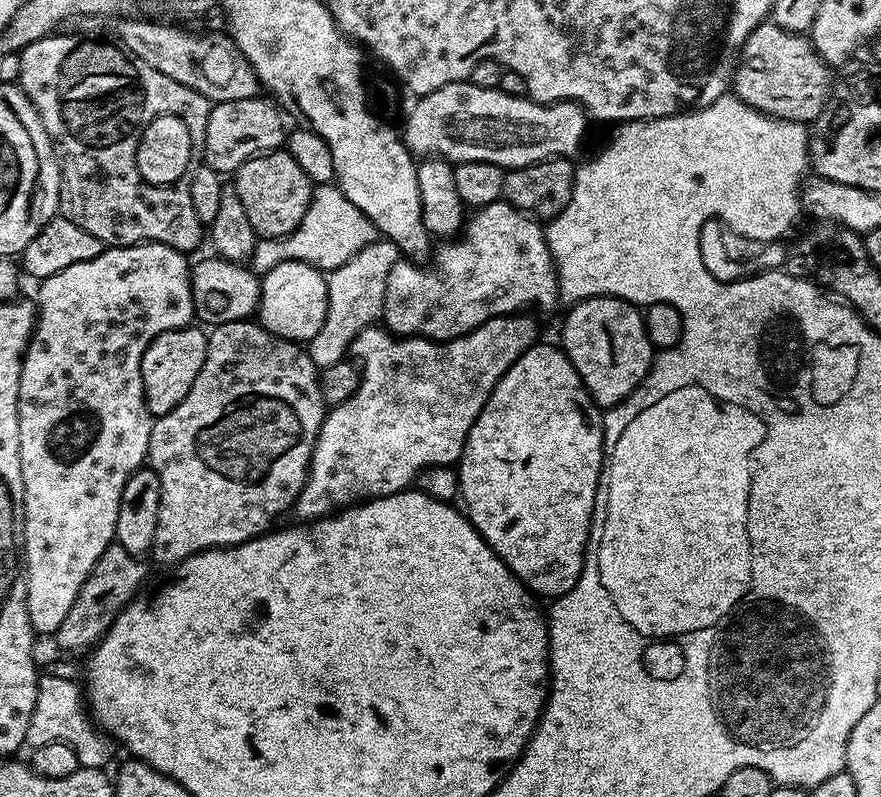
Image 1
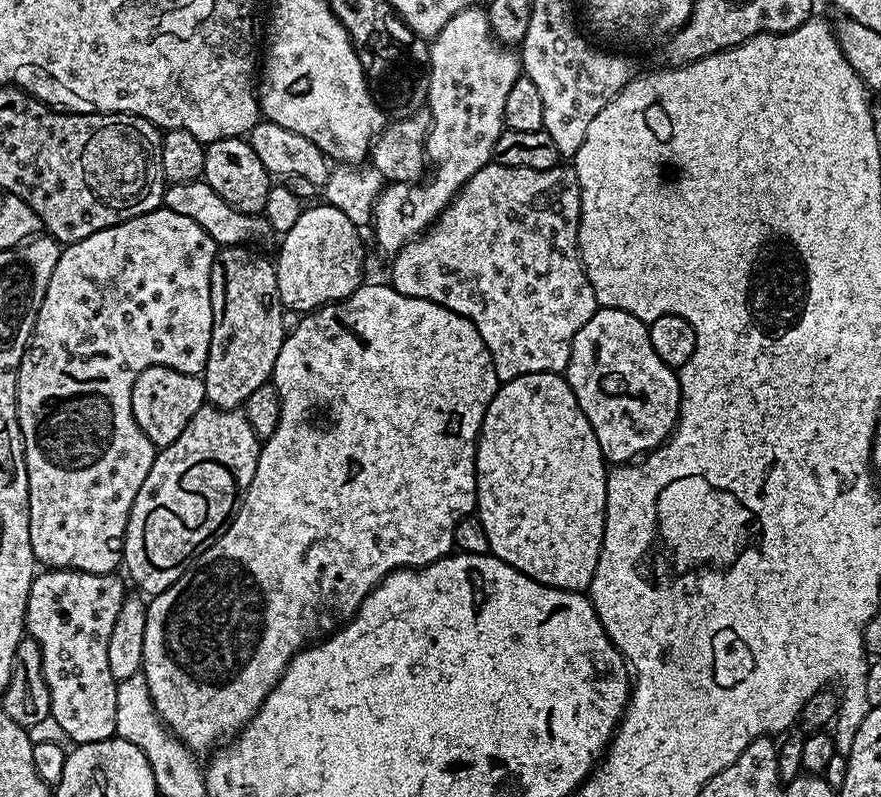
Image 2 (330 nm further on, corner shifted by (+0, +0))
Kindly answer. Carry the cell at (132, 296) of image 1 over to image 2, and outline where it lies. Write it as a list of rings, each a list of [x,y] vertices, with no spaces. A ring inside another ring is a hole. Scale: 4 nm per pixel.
[[[161,206],[161,207],[159,207],[159,208],[155,208],[155,210],[154,210],[154,211],[152,211],[152,212],[148,212],[148,213],[146,213],[146,215],[144,215],[144,216],[139,216],[139,217],[138,217],[138,218],[130,218],[130,219],[129,219],[129,220],[127,220],[127,221],[126,221],[126,222],[122,222],[122,223],[121,223],[121,224],[115,224],[115,225],[114,225],[114,226],[110,226],[110,227],[109,227],[109,228],[107,228],[107,229],[106,229],[106,230],[98,230],[98,234],[90,234],[90,238],[82,238],[82,239],[81,239],[81,240],[79,240],[79,241],[78,241],[78,242],[74,242],[74,243],[73,243],[73,244],[69,244],[69,245],[67,245],[67,247],[65,247],[65,248],[64,248],[64,249],[63,249],[63,251],[61,251],[61,254],[60,254],[60,257],[59,257],[59,258],[58,258],[58,266],[54,266],[54,274],[50,274],[50,282],[49,282],[49,283],[48,283],[48,285],[47,285],[47,286],[46,286],[46,298],[42,298],[42,306],[41,306],[41,307],[40,307],[40,309],[39,309],[39,310],[38,310],[38,318],[37,318],[37,319],[36,319],[36,325],[35,325],[35,326],[34,326],[34,330],[33,330],[33,331],[32,331],[32,339],[31,339],[31,341],[30,341],[30,343],[29,343],[29,345],[28,345],[28,349],[26,349],[26,350],[25,350],[25,351],[24,351],[24,357],[22,357],[22,358],[21,358],[21,360],[20,360],[20,366],[19,366],[19,368],[17,368],[17,369],[16,369],[16,413],[17,413],[17,414],[18,414],[18,422],[19,422],[19,423],[20,423],[20,433],[21,433],[21,434],[22,434],[22,438],[23,438],[23,439],[24,439],[24,457],[25,457],[25,458],[26,458],[26,474],[27,474],[27,475],[28,475],[28,501],[29,501],[29,502],[30,502],[30,546],[31,546],[31,547],[32,547],[32,549],[33,549],[33,550],[34,550],[34,554],[35,554],[35,555],[36,555],[36,558],[37,558],[37,561],[39,561],[39,563],[40,563],[40,564],[41,564],[41,565],[43,565],[43,567],[44,567],[44,568],[45,568],[45,569],[50,569],[50,568],[72,568],[72,569],[73,569],[73,570],[74,570],[74,571],[75,571],[75,572],[89,572],[89,573],[90,573],[90,574],[112,574],[112,573],[115,573],[115,572],[116,572],[116,571],[117,571],[117,569],[116,569],[116,567],[117,567],[117,568],[118,568],[118,569],[119,569],[119,568],[120,568],[120,567],[121,567],[121,564],[122,564],[122,553],[123,553],[123,550],[124,550],[124,535],[125,535],[125,534],[126,534],[126,526],[127,526],[127,525],[128,525],[128,519],[129,519],[129,518],[130,518],[130,510],[131,510],[131,509],[132,509],[132,507],[133,507],[133,506],[134,506],[134,498],[138,498],[138,490],[142,490],[142,482],[146,482],[146,474],[150,474],[150,466],[151,466],[151,465],[152,465],[152,463],[154,463],[154,462],[155,462],[155,461],[156,461],[156,454],[157,454],[157,451],[158,451],[158,450],[157,450],[157,449],[156,449],[156,448],[155,448],[155,446],[154,446],[154,445],[153,445],[153,444],[152,444],[152,443],[151,443],[151,442],[150,442],[150,438],[146,438],[146,434],[142,434],[142,430],[141,430],[141,429],[140,429],[140,427],[139,427],[139,426],[138,426],[138,422],[137,422],[137,421],[136,421],[136,419],[135,419],[135,418],[134,418],[134,414],[133,414],[133,413],[132,413],[132,391],[133,391],[133,390],[134,390],[134,382],[135,382],[135,381],[136,381],[136,379],[137,379],[137,378],[138,378],[138,374],[142,374],[142,370],[146,370],[146,369],[147,369],[147,368],[149,368],[149,367],[150,367],[150,366],[154,366],[154,365],[155,365],[155,364],[167,364],[167,365],[171,365],[171,364],[172,364],[172,363],[173,363],[173,362],[180,362],[180,361],[176,361],[176,360],[196,360],[196,362],[203,362],[203,360],[205,360],[205,359],[206,359],[206,358],[207,358],[207,356],[208,356],[208,351],[209,351],[209,350],[210,350],[210,334],[211,334],[211,333],[212,333],[212,303],[211,303],[211,302],[210,302],[210,274],[211,274],[211,273],[212,273],[212,267],[213,267],[213,266],[214,266],[214,258],[215,258],[215,257],[216,257],[216,253],[217,253],[217,251],[218,251],[218,244],[217,244],[217,241],[214,241],[214,240],[212,240],[212,239],[211,239],[211,238],[210,238],[210,234],[206,234],[206,230],[202,230],[202,226],[198,226],[198,222],[194,222],[194,221],[193,221],[193,220],[191,220],[191,219],[190,219],[190,218],[185,218],[185,217],[184,217],[184,216],[183,216],[183,215],[182,215],[182,214],[174,214],[174,213],[173,213],[173,212],[172,212],[172,211],[171,211],[171,210],[170,210],[170,209],[169,209],[169,208],[165,208],[165,207],[163,207],[163,206]]]

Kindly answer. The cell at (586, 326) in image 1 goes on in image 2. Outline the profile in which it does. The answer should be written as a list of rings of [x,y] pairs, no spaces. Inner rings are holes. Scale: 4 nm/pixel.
[[[597,307],[596,313],[574,334],[574,346],[570,350],[570,362],[566,373],[568,385],[582,406],[582,414],[590,422],[598,438],[605,461],[609,465],[619,466],[635,461],[659,448],[671,436],[676,420],[680,417],[680,378],[679,375],[650,346],[648,324],[626,314],[626,310]]]

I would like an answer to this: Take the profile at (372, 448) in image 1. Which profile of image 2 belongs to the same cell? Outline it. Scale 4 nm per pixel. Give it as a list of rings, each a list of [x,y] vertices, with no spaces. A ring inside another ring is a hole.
[[[364,282],[354,290],[352,296],[348,296],[344,300],[338,300],[335,303],[327,303],[317,311],[311,311],[301,315],[294,330],[285,335],[284,341],[282,342],[282,350],[278,350],[278,362],[274,362],[274,370],[272,371],[270,382],[278,390],[278,398],[280,399],[280,421],[274,430],[274,434],[270,434],[270,438],[263,441],[260,445],[260,457],[258,458],[258,466],[254,470],[254,482],[250,482],[250,486],[246,490],[244,501],[240,504],[240,509],[234,518],[234,522],[228,527],[226,534],[222,534],[222,538],[218,538],[214,542],[214,546],[210,546],[201,556],[193,560],[191,566],[182,574],[182,578],[178,578],[178,582],[174,582],[174,586],[162,590],[162,594],[153,596],[147,601],[148,613],[146,614],[146,642],[144,643],[144,666],[142,674],[146,678],[146,684],[150,686],[150,698],[154,702],[156,713],[160,716],[160,721],[162,721],[187,748],[191,748],[192,751],[197,754],[203,754],[207,748],[213,747],[212,749],[215,749],[221,742],[235,737],[240,729],[246,727],[254,718],[256,711],[262,706],[264,699],[270,694],[270,690],[274,690],[274,686],[280,680],[280,675],[287,670],[288,663],[290,663],[303,648],[307,648],[310,642],[319,642],[331,636],[337,628],[344,627],[344,625],[355,616],[356,611],[362,606],[362,602],[366,597],[368,597],[391,572],[396,572],[400,568],[421,568],[427,564],[433,564],[453,551],[454,526],[458,526],[458,522],[462,522],[462,518],[466,518],[476,512],[476,442],[480,439],[480,427],[484,421],[484,415],[498,387],[494,362],[488,349],[488,343],[482,338],[482,334],[478,334],[478,330],[469,320],[462,318],[458,314],[454,314],[450,310],[446,310],[446,306],[438,306],[429,300],[410,298],[406,294],[398,294],[398,290],[394,290],[391,283],[388,282],[384,282],[384,284],[369,284],[369,282]]]

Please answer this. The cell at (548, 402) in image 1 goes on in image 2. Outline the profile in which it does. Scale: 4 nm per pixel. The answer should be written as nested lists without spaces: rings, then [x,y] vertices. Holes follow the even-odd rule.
[[[539,372],[538,374],[522,374],[522,378],[505,380],[497,387],[494,398],[484,415],[480,427],[480,439],[476,442],[476,512],[483,528],[486,529],[488,551],[502,562],[514,566],[522,574],[537,580],[551,588],[561,588],[567,592],[587,593],[592,585],[594,570],[598,570],[598,558],[604,545],[604,515],[606,514],[606,486],[609,469],[602,450],[598,446],[598,438],[586,418],[582,414],[582,406],[578,406],[578,398],[568,385],[567,379],[559,372]]]

